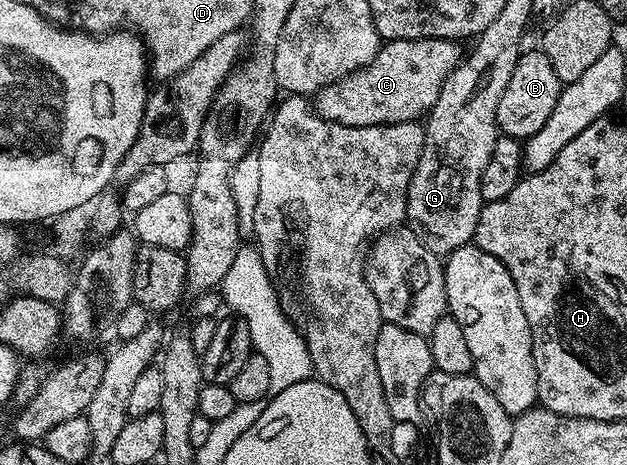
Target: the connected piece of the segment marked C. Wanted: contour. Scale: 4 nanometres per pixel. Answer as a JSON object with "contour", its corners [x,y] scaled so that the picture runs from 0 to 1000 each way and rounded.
{"contour":[[[668,82],[667,86],[628,86],[627,90],[614,88],[608,97],[606,108],[600,114],[600,125],[589,142],[581,142],[576,151],[565,153],[563,159],[545,163],[539,172],[533,172],[525,185],[515,185],[512,194],[506,194],[501,204],[501,234],[507,249],[514,249],[520,258],[526,258],[533,267],[552,267],[565,275],[577,275],[579,271],[620,271],[630,262],[660,262],[675,256],[683,239],[699,215],[699,206],[705,198],[705,181],[711,181],[711,172],[724,155],[724,146],[734,140],[737,131],[737,108],[734,116],[735,92],[718,82]]]}

